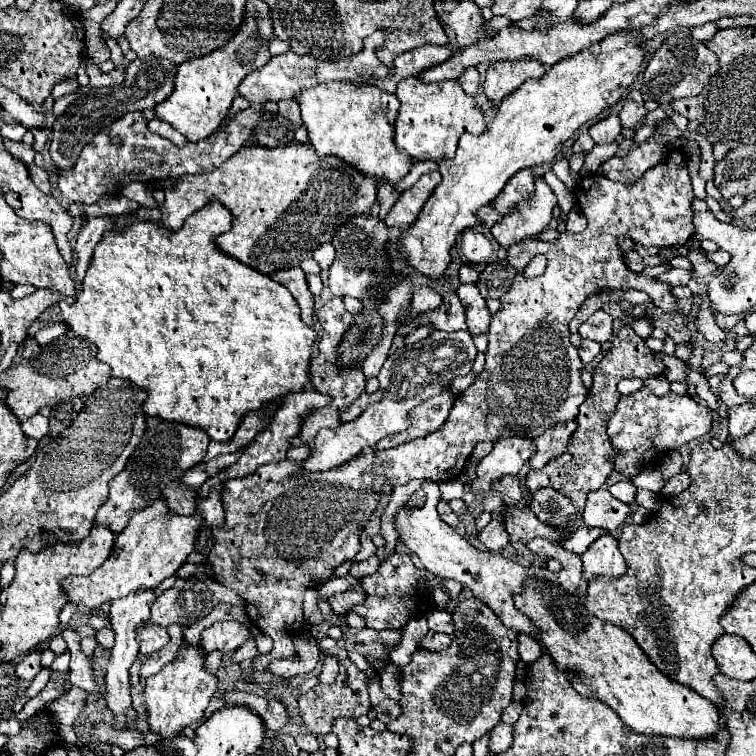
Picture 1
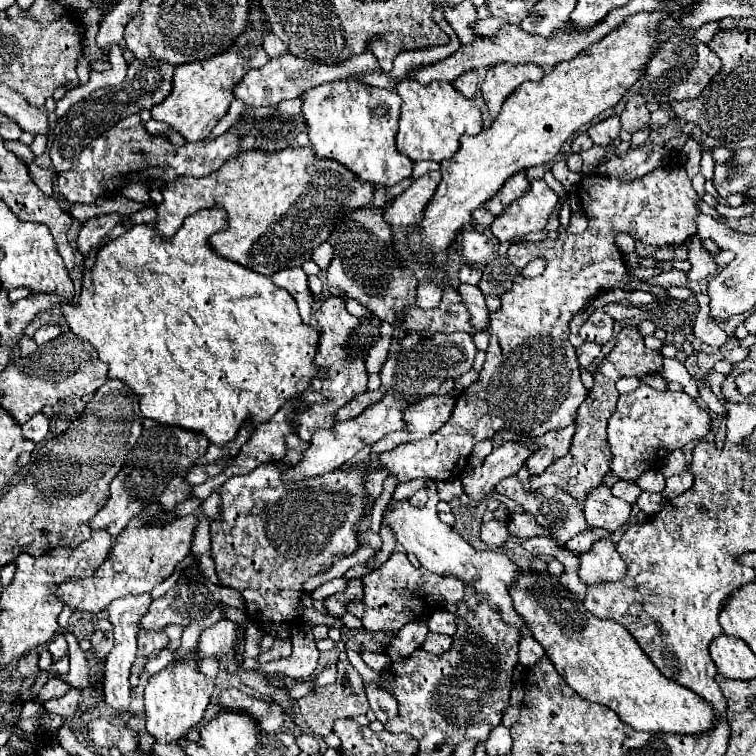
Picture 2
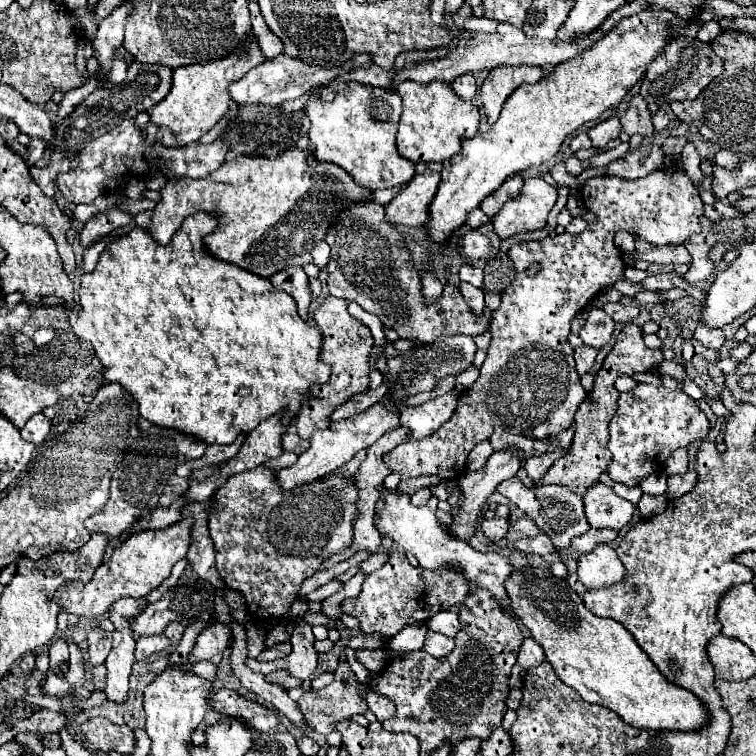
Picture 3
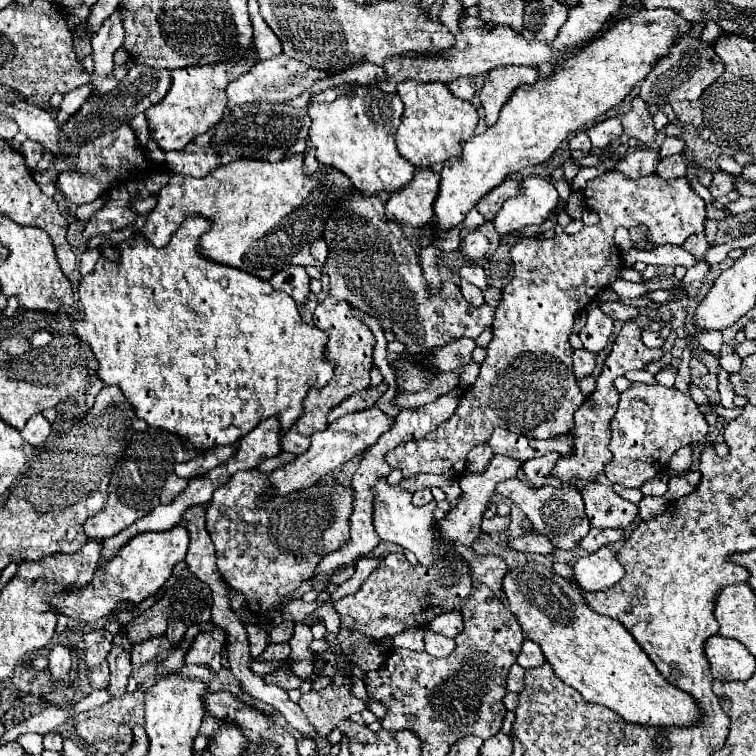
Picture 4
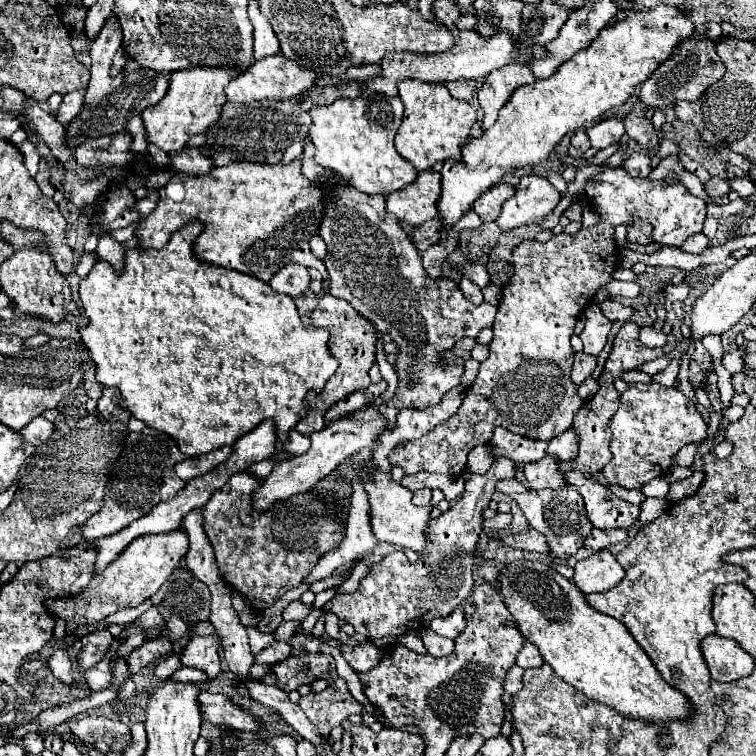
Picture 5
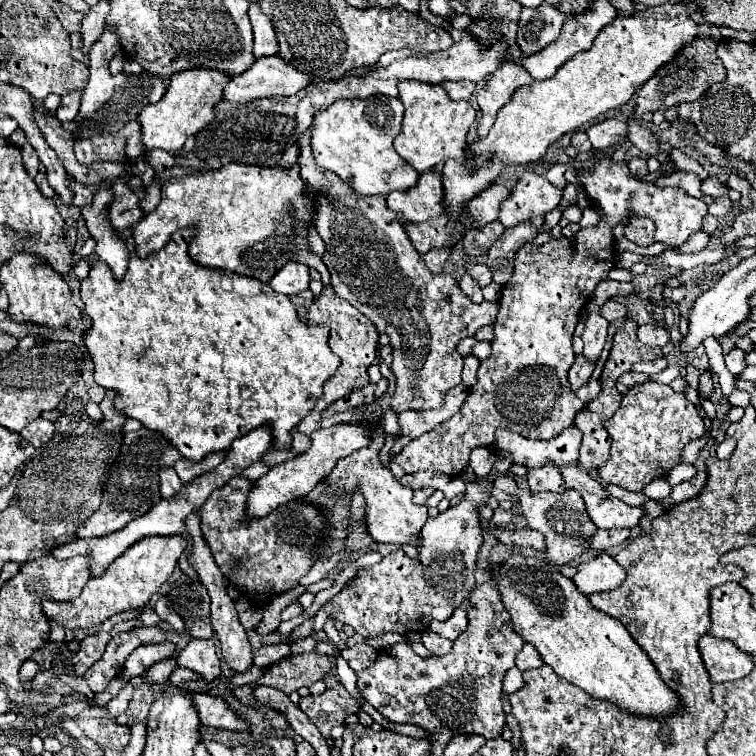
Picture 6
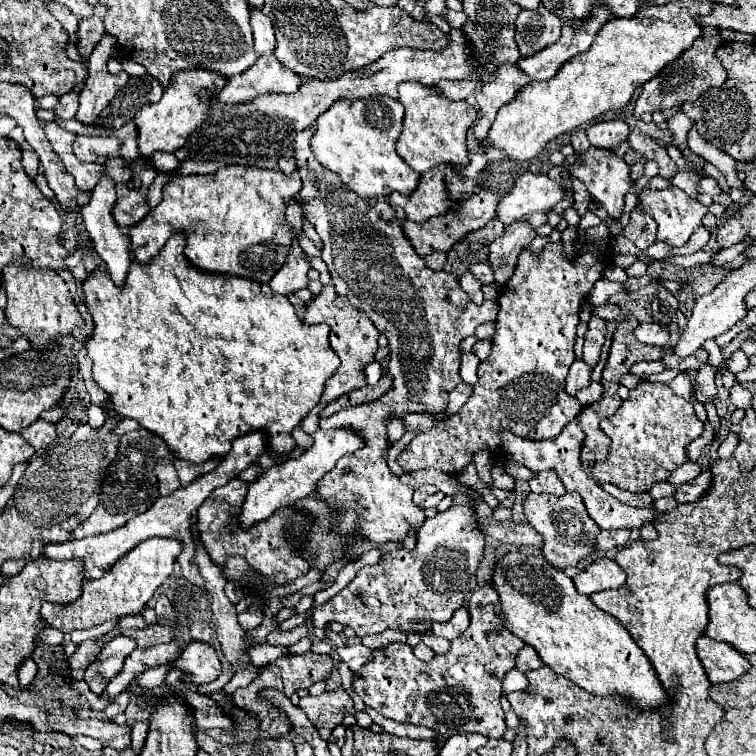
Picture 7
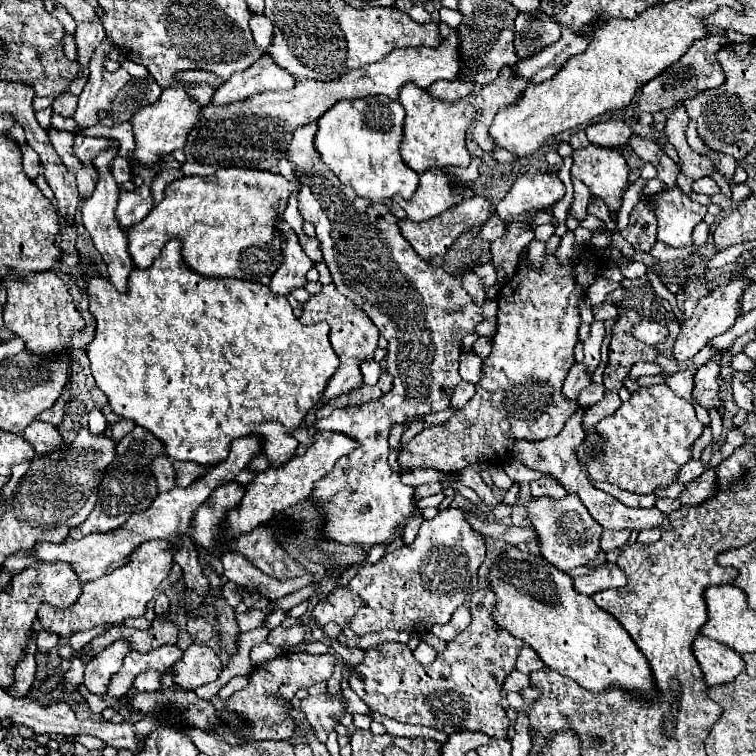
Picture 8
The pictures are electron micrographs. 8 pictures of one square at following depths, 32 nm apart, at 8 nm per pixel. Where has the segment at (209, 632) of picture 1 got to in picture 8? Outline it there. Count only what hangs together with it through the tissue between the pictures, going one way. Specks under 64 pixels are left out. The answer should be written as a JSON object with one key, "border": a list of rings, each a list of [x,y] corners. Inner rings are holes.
{"border":[[[192,644],[184,650],[182,660],[172,666],[174,684],[184,690],[196,690],[198,686],[214,682],[222,668],[222,660],[212,648]]]}

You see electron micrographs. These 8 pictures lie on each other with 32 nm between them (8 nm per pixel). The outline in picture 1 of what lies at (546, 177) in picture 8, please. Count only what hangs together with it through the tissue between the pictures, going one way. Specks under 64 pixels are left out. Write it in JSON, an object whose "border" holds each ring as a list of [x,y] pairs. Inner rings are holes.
{"border":[[[536,178],[532,196],[518,202],[516,210],[502,216],[490,228],[490,232],[500,246],[508,248],[524,238],[540,234],[550,222],[554,206],[556,206],[556,194],[550,190],[544,178]]]}

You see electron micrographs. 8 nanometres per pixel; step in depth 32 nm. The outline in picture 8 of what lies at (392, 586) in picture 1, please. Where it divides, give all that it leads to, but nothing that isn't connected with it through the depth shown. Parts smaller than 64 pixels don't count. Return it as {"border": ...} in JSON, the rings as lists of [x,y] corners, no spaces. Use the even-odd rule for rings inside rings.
{"border":[[[448,508],[436,514],[432,520],[424,520],[416,540],[410,546],[400,546],[398,550],[386,552],[376,564],[364,564],[358,568],[356,576],[328,598],[318,602],[310,612],[308,628],[324,628],[328,622],[336,622],[340,628],[350,628],[358,636],[368,632],[380,632],[386,628],[406,630],[406,632],[430,632],[434,624],[450,622],[454,610],[458,610],[470,592],[476,590],[478,584],[478,568],[486,558],[484,536],[470,530],[466,514],[460,508]]]}

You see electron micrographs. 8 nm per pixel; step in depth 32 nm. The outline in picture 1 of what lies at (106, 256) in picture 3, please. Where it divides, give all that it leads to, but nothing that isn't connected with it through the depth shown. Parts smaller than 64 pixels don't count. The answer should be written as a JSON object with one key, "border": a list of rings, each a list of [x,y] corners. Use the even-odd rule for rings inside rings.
{"border":[[[212,200],[210,206],[206,204],[202,210],[188,216],[184,226],[176,232],[168,232],[166,228],[162,228],[160,224],[154,224],[154,222],[136,222],[136,224],[124,228],[124,232],[120,232],[120,234],[116,234],[116,230],[106,232],[106,236],[102,238],[102,242],[94,250],[94,258],[86,270],[86,276],[82,282],[82,294],[76,298],[76,304],[66,304],[64,300],[58,302],[62,316],[64,316],[64,322],[78,336],[94,342],[94,346],[98,348],[98,360],[106,362],[112,368],[110,376],[124,378],[132,386],[148,392],[148,398],[142,404],[142,410],[146,416],[202,428],[210,436],[210,440],[214,440],[214,442],[228,442],[234,436],[238,422],[242,422],[242,418],[250,410],[262,408],[264,414],[274,414],[276,404],[282,404],[288,394],[302,392],[304,384],[310,378],[310,358],[312,358],[312,346],[316,342],[314,328],[306,326],[300,320],[298,304],[294,302],[292,294],[284,286],[278,286],[276,282],[272,282],[270,276],[258,274],[256,270],[250,270],[242,262],[228,258],[226,254],[222,254],[218,250],[214,238],[218,234],[230,230],[230,226],[232,226],[232,214],[218,200]]]}

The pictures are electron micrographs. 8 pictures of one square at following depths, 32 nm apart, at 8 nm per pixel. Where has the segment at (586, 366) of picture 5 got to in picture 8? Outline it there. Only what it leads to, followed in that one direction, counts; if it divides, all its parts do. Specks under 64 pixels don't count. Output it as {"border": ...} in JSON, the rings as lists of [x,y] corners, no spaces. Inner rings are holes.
{"border":[[[574,364],[574,366],[570,368],[566,380],[564,380],[562,394],[564,394],[564,398],[568,398],[568,400],[576,400],[578,394],[580,394],[580,390],[586,388],[588,384],[590,384],[590,376],[588,376],[588,372],[586,372],[586,366]]]}

